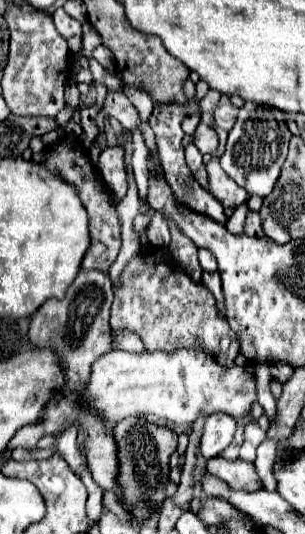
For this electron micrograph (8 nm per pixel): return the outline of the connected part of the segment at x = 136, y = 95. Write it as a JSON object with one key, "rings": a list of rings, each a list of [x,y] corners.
{"rings":[[[123,86],[122,89],[137,111],[140,112],[140,120],[142,122],[148,122],[148,118],[152,114],[152,108],[154,108],[150,96],[139,88]]]}

